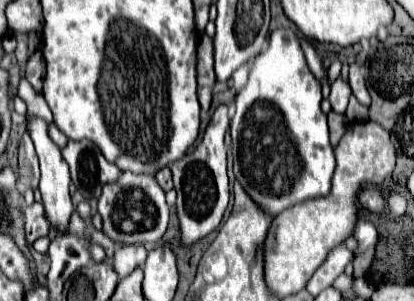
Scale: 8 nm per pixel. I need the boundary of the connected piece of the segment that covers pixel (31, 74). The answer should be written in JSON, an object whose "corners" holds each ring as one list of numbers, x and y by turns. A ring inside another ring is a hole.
{"corners":[[37,50,35,54,31,54,29,62,27,62,27,68,25,68,25,78,29,80,29,84,41,92,43,88,43,76,45,76,45,62,43,62,43,56,41,52]]}

